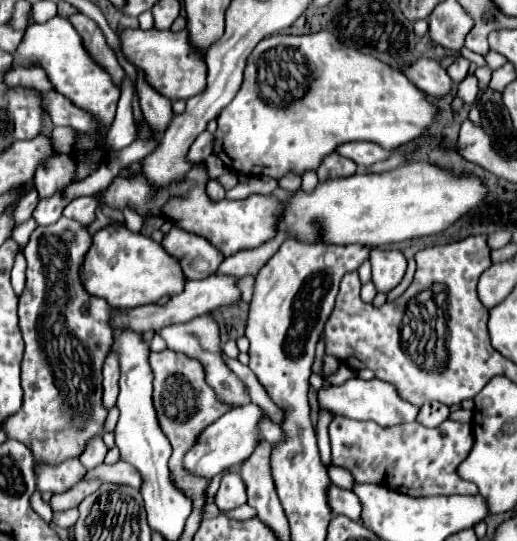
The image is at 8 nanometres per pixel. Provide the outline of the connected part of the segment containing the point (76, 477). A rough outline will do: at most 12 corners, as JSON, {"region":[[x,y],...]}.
{"region":[[78,458],[34,464],[38,488],[60,494],[82,480]]}

